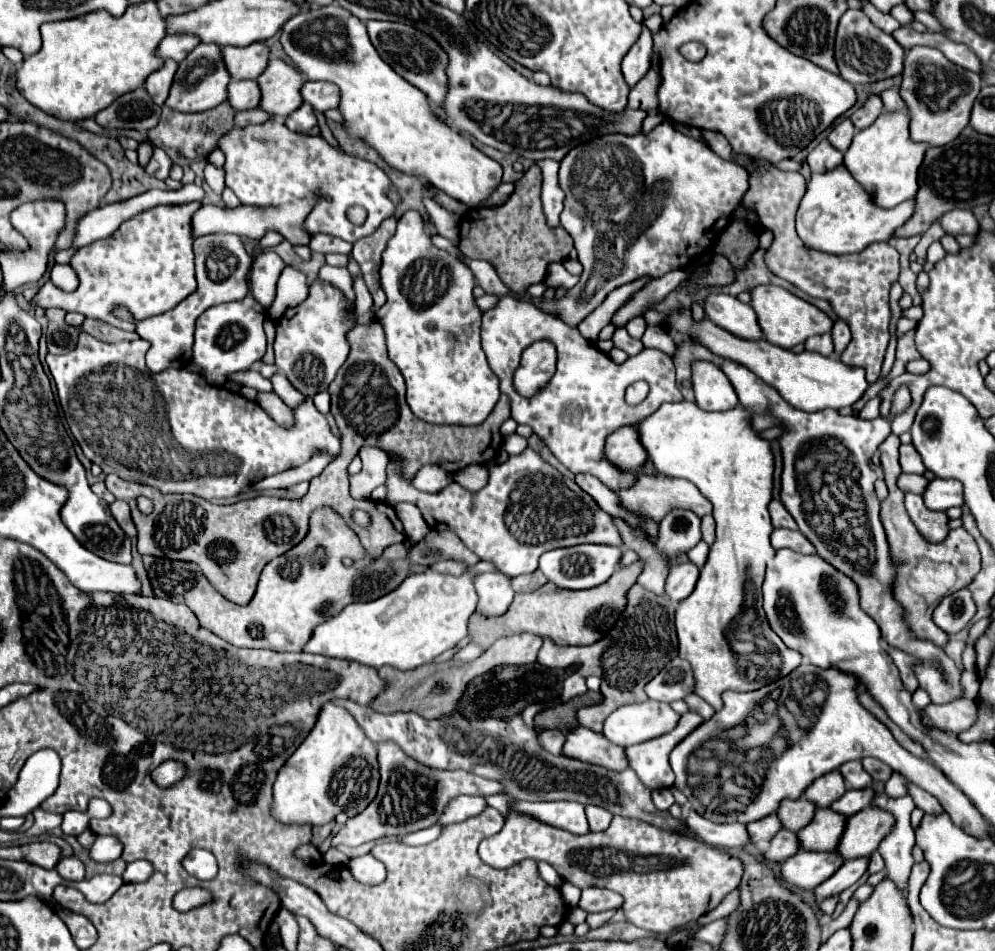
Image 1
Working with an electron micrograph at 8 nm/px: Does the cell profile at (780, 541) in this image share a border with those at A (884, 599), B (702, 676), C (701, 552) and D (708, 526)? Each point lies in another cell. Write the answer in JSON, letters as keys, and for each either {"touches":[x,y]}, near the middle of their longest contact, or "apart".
{"A":{"touches":[808,539]},"B":{"touches":[771,541]},"C":"apart","D":"apart"}

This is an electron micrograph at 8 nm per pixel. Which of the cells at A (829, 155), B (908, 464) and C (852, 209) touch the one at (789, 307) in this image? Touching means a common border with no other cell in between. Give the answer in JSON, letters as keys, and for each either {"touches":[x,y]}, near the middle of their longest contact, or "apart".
{"A":"apart","B":"apart","C":"apart"}

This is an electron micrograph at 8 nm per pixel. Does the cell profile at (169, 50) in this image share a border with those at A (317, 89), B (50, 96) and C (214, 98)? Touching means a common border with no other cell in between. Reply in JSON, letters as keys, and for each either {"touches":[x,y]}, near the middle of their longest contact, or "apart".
{"A":"apart","B":{"touches":[157,48]},"C":{"touches":[188,52]}}

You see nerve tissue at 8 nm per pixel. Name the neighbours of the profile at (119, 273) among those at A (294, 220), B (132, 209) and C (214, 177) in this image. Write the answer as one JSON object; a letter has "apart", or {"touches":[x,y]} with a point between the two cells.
{"A":{"touches":[191,222]},"B":{"touches":[138,214]},"C":"apart"}

